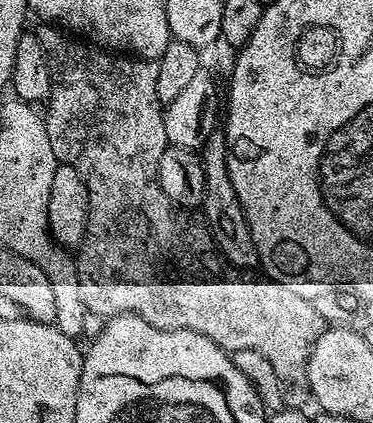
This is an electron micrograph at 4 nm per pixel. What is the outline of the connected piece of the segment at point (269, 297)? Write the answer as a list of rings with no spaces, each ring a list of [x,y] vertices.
[[[43,25],[40,28],[38,28],[37,34],[41,41],[41,49],[45,49],[49,77],[51,78],[51,97],[45,103],[49,145],[53,145],[53,153],[59,163],[69,165],[73,169],[77,169],[77,173],[81,173],[89,193],[89,213],[87,214],[85,233],[82,243],[77,248],[77,254],[74,256],[77,281],[81,281],[81,298],[85,301],[85,309],[92,316],[136,315],[149,321],[149,325],[153,325],[157,329],[193,329],[197,333],[209,337],[209,341],[213,341],[228,353],[237,349],[253,349],[257,353],[261,353],[261,357],[265,357],[265,361],[269,361],[269,365],[273,365],[273,373],[277,373],[279,382],[284,388],[292,387],[295,391],[304,390],[307,387],[307,362],[311,356],[311,350],[317,337],[321,337],[321,333],[325,329],[321,313],[317,313],[314,302],[308,296],[306,299],[299,292],[302,290],[298,286],[278,283],[277,280],[270,277],[246,279],[243,276],[246,274],[240,273],[219,254],[206,222],[199,217],[191,219],[192,212],[188,208],[178,207],[161,189],[159,162],[161,161],[161,153],[165,153],[169,144],[165,137],[164,104],[159,102],[157,95],[158,62],[154,59],[128,57],[123,53],[112,53],[110,50],[88,45],[86,42],[64,33],[54,25]]]

